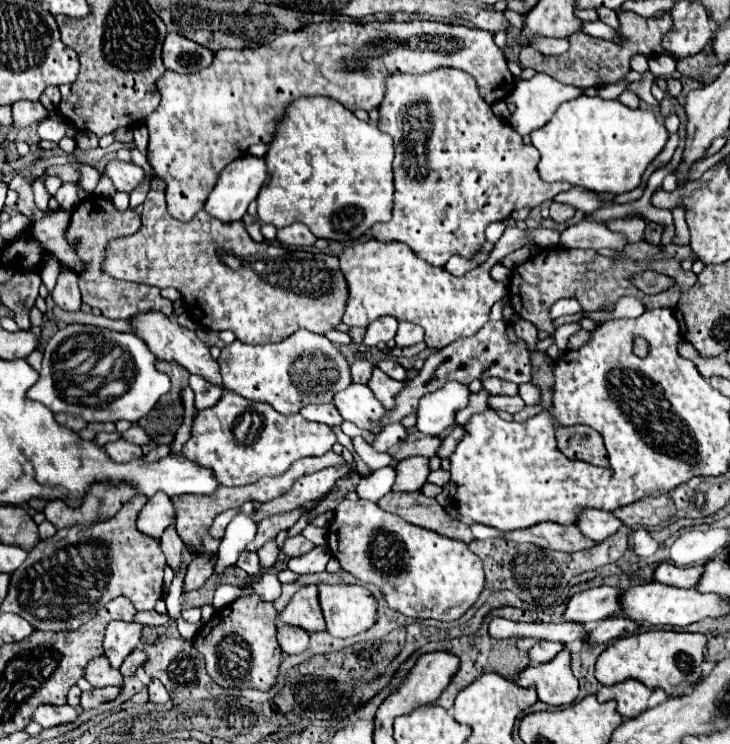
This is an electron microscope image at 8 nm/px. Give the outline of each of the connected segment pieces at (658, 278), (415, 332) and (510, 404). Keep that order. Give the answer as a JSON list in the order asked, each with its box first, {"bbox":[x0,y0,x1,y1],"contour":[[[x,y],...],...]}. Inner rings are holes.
[{"bbox":[630,270,674,295],"contour":[[[644,270],[640,274],[634,274],[634,278],[630,278],[630,282],[634,282],[634,286],[638,286],[638,290],[650,295],[665,291],[674,284],[670,276],[664,276],[656,270]]]},{"bbox":[394,322,424,346],"contour":[[[400,322],[400,328],[394,340],[396,340],[396,346],[412,346],[412,344],[422,342],[424,334],[420,326],[414,326],[412,322]]]},{"bbox":[488,396,526,414],"contour":[[[490,396],[488,404],[490,404],[490,408],[498,408],[498,410],[504,410],[510,414],[516,414],[518,410],[522,410],[526,406],[520,396]]]}]

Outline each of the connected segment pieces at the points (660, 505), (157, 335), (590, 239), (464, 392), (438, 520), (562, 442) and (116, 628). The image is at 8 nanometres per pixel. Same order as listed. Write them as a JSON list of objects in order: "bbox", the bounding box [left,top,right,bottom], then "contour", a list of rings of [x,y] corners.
[{"bbox":[612,496,676,526],"contour":[[[654,496],[644,498],[638,502],[632,502],[630,506],[622,506],[612,512],[618,520],[622,520],[626,526],[658,526],[666,520],[670,520],[676,514],[676,506],[668,496]]]},{"bbox":[130,312,222,386],"contour":[[[158,312],[138,314],[138,318],[130,318],[130,324],[132,324],[134,334],[140,336],[148,344],[148,348],[156,354],[156,358],[166,360],[166,362],[178,362],[180,366],[190,370],[190,374],[202,374],[212,384],[222,386],[218,362],[212,360],[208,346],[198,340],[194,330],[188,330],[188,328],[180,326],[178,322],[172,322],[170,318],[166,318],[166,314],[158,314]]]},{"bbox":[560,220,626,250],"contour":[[[580,220],[580,224],[572,224],[562,230],[560,234],[560,244],[564,248],[590,248],[590,250],[602,250],[602,248],[614,248],[622,250],[626,240],[622,234],[610,232],[606,224],[602,222],[590,222],[590,220]]]},{"bbox":[416,382,470,436],"contour":[[[448,382],[440,390],[426,394],[418,404],[416,428],[422,434],[438,436],[454,426],[456,412],[466,408],[470,390],[460,382]]]},{"bbox":[378,492,474,544],"contour":[[[390,492],[378,500],[378,506],[382,506],[392,514],[402,516],[406,522],[430,528],[442,536],[456,538],[466,544],[474,540],[468,524],[450,518],[448,512],[436,502],[436,498],[428,498],[422,492],[414,492],[414,494]]]},{"bbox":[558,425,608,466],"contour":[[[576,425],[574,428],[558,430],[558,448],[568,458],[580,458],[594,466],[608,466],[606,448],[602,444],[602,436],[586,425]]]},{"bbox":[104,622,142,668],"contour":[[[110,622],[104,638],[104,652],[114,668],[120,668],[122,660],[140,644],[142,626],[134,622]]]}]

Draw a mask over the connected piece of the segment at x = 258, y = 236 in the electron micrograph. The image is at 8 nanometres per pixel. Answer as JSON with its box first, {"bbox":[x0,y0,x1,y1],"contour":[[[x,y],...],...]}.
{"bbox":[242,216,264,242],"contour":[[[244,216],[242,218],[244,220],[244,224],[246,224],[246,230],[248,230],[248,234],[250,234],[250,238],[252,240],[256,240],[256,242],[264,242],[264,236],[262,236],[262,232],[260,232],[260,220],[258,218],[254,218],[254,216]]]}

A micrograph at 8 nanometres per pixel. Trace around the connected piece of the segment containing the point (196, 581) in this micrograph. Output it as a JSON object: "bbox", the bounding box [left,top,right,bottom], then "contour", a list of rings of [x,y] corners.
{"bbox":[184,554,216,592],"contour":[[[216,554],[196,556],[196,560],[192,560],[188,566],[188,574],[184,578],[184,590],[190,592],[190,590],[200,588],[206,582],[206,578],[212,576],[214,562],[216,562]]]}

